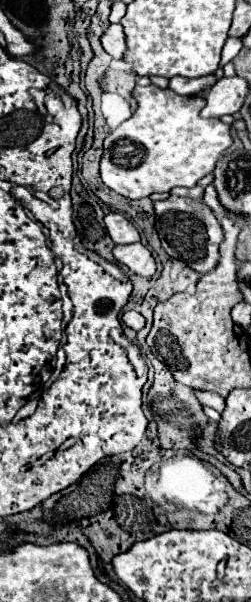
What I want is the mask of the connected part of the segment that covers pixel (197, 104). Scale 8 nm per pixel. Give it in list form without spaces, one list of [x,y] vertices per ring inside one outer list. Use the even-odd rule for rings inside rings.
[[[154,84],[136,86],[132,92],[138,108],[134,114],[122,122],[114,132],[110,132],[104,140],[104,154],[100,162],[100,176],[108,188],[114,192],[138,200],[150,196],[154,192],[170,192],[174,186],[196,186],[200,178],[210,174],[216,162],[224,156],[224,150],[230,148],[232,136],[230,126],[218,118],[202,118],[200,110],[204,108],[204,98],[200,96],[178,96],[170,88],[162,90]]]

